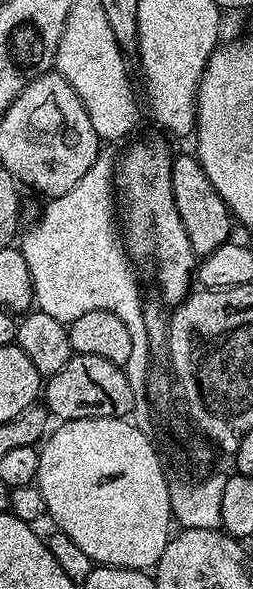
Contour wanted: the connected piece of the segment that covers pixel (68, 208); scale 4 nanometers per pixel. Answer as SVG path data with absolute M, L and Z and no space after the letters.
M112 145L100 147L97 160L90 165L77 185L57 198L50 199L43 214L35 226L22 235L19 249L29 265L31 283L34 286L36 307L47 316L70 325L73 320L85 316L88 312L112 312L129 331L129 340L133 340L133 382L131 391L137 400L146 399L147 371L152 365L151 345L145 332L145 316L143 315L144 295L139 295L139 284L131 268L132 261L128 258L117 227L117 200L115 197L114 178L117 165L117 152Z

